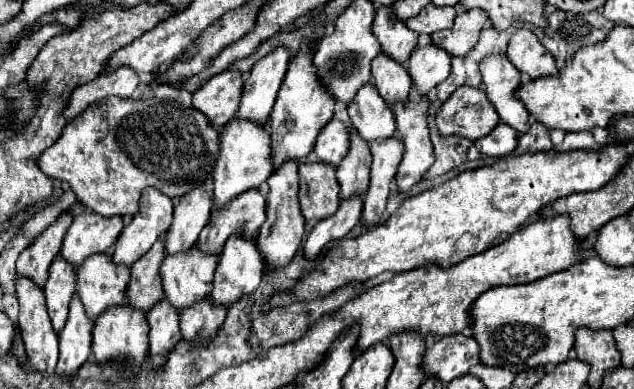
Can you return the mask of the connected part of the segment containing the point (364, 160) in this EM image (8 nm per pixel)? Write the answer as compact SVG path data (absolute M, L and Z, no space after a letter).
M349 128L349 140L351 140L349 152L337 168L341 198L349 198L351 194L365 194L369 182L369 166L371 166L369 144L359 136L355 128Z

